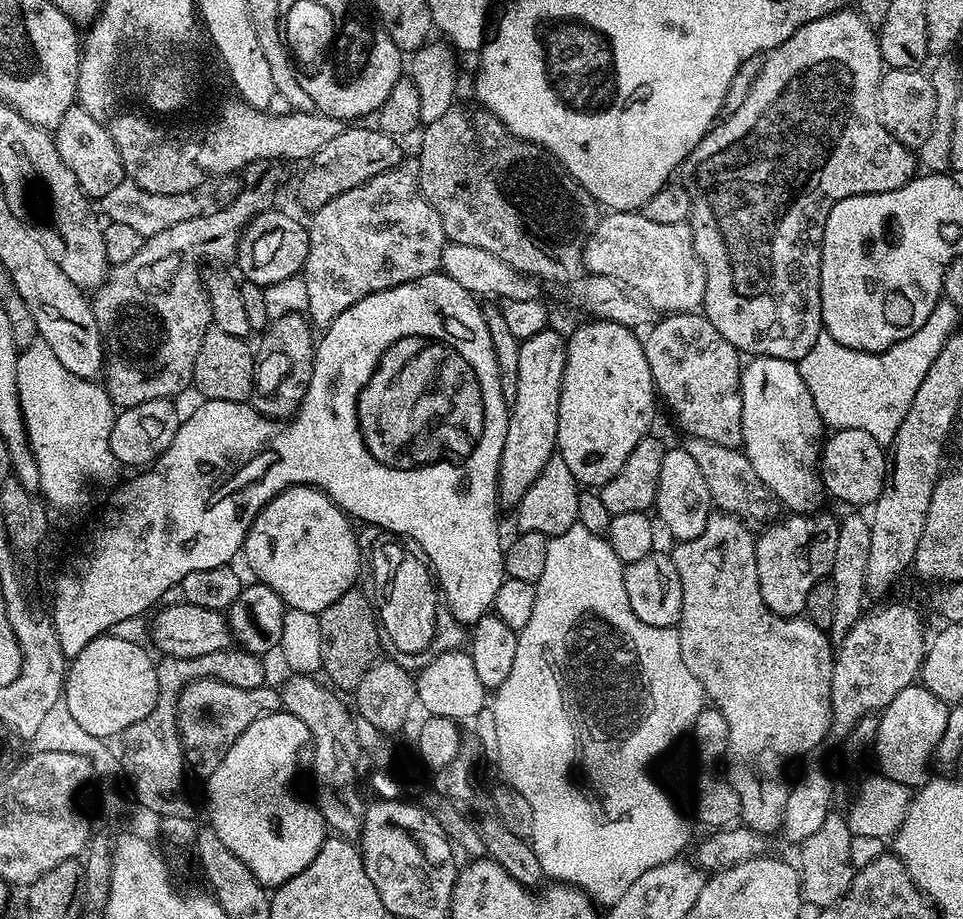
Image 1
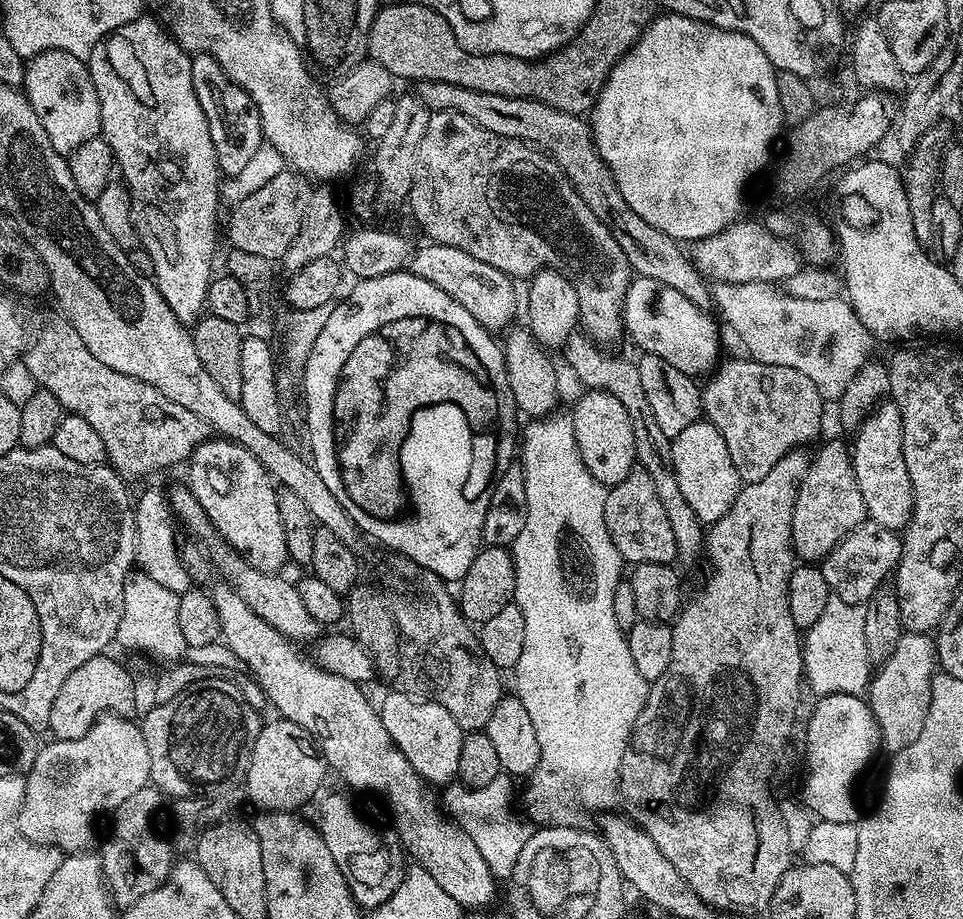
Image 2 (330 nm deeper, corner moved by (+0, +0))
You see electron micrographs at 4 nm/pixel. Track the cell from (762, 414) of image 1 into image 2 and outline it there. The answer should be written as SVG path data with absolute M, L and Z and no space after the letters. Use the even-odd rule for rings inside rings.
M636 276L624 295L627 339L632 339L641 348L641 353L662 358L693 378L699 377L699 372L711 373L721 359L717 321L712 321L708 315L705 309L694 306L688 298L682 298L678 290L670 290L670 286L654 282L654 278Z

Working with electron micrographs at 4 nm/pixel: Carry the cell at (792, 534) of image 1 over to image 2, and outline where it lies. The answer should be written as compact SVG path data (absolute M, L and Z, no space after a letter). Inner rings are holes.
M840 440L826 441L820 453L811 457L808 473L801 478L797 490L792 526L795 555L804 562L823 561L835 551L840 541L867 520L866 502L862 502L862 490L858 490L853 453L849 445L844 445Z

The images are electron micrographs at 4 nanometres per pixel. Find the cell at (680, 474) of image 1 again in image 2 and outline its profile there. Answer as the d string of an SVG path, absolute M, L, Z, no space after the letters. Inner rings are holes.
M707 419L696 420L682 434L671 437L672 472L678 478L678 490L686 498L690 510L699 518L700 523L711 526L718 523L734 506L739 496L742 481L734 462L730 460L730 450L726 450L726 438Z

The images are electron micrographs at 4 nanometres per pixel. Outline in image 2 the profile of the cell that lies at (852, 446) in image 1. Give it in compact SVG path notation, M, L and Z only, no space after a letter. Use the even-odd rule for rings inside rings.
M751 358L743 359L725 359L711 373L712 381L702 388L702 412L708 423L716 427L718 434L726 438L726 450L730 450L730 460L734 462L741 481L747 485L766 478L766 474L770 474L770 470L777 466L784 455L806 445L804 443L807 440L812 440L819 434L826 401L820 395L818 386L814 386L814 382L810 382L810 378L802 374L802 370L790 370L790 366L759 364Z

